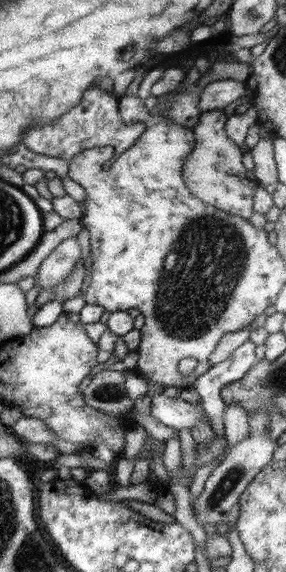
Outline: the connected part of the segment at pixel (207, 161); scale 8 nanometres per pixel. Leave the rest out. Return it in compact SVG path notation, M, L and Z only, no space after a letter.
M223 110L202 112L199 115L199 122L191 129L194 138L192 149L182 163L182 181L190 195L202 203L247 220L253 211L253 193L260 183L253 171L246 171L243 167L240 160L243 151L225 136L226 120L227 115Z

